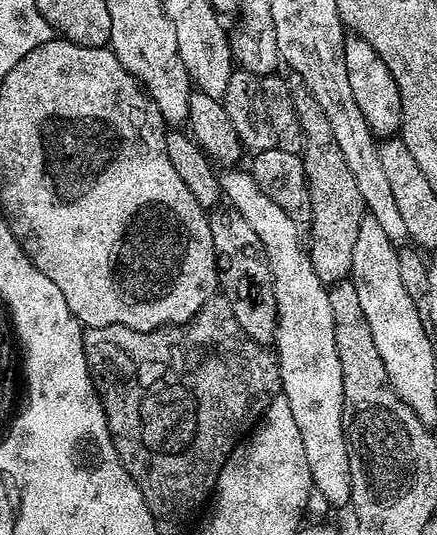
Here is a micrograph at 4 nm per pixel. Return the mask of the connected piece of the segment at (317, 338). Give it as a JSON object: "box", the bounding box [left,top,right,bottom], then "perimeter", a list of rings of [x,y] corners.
{"box":[220,167,352,506],"perimeter":[[[228,167],[220,173],[220,191],[225,198],[230,200],[231,208],[240,212],[246,218],[246,223],[250,223],[250,227],[254,227],[258,239],[262,243],[262,247],[266,251],[266,259],[270,267],[270,275],[274,283],[274,299],[276,300],[276,331],[274,334],[274,352],[276,360],[280,362],[280,388],[282,396],[290,403],[290,411],[294,415],[294,419],[298,422],[298,431],[302,431],[302,447],[306,450],[306,463],[310,463],[310,475],[312,483],[317,494],[321,493],[326,500],[332,505],[347,506],[352,499],[352,484],[350,483],[350,459],[348,458],[348,435],[344,432],[344,376],[342,375],[342,362],[338,360],[338,343],[334,343],[334,311],[330,311],[330,299],[328,298],[328,289],[325,282],[318,279],[318,275],[314,271],[312,261],[308,258],[308,250],[305,242],[300,242],[301,226],[297,225],[294,219],[290,219],[290,215],[286,215],[286,211],[282,211],[282,207],[278,207],[278,203],[274,203],[274,199],[270,199],[270,195],[266,195],[266,191],[262,191],[262,187],[258,187],[258,183],[252,178],[251,172],[240,170],[240,167]]]}

